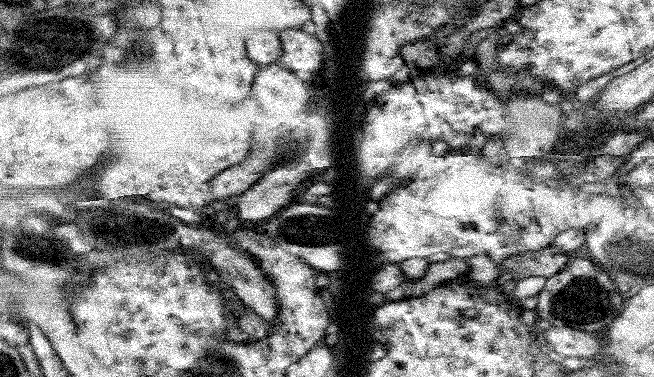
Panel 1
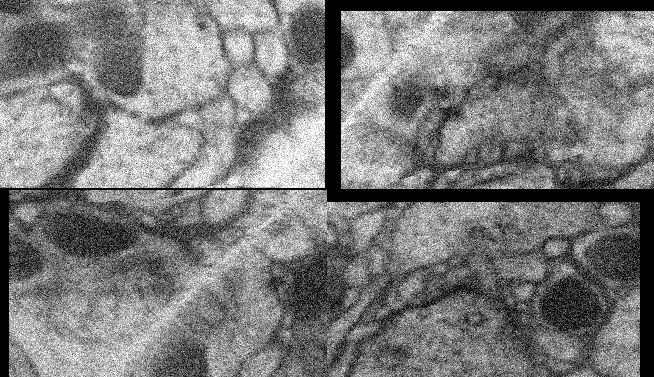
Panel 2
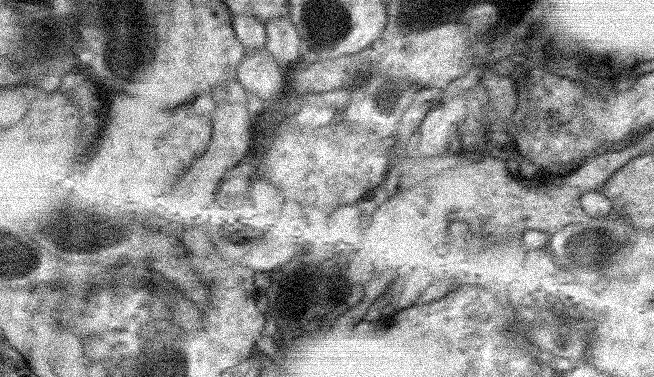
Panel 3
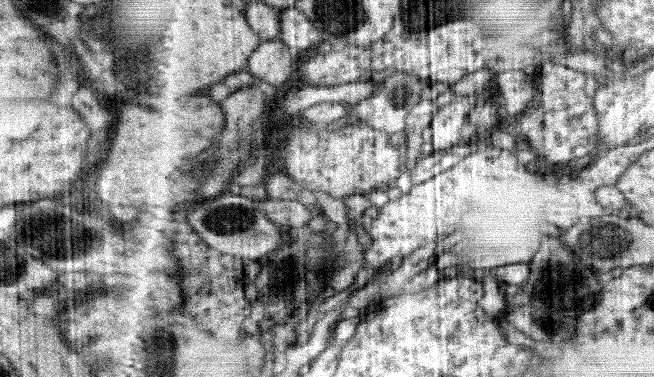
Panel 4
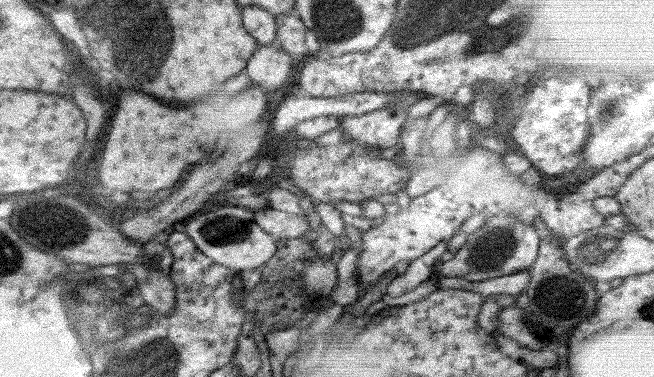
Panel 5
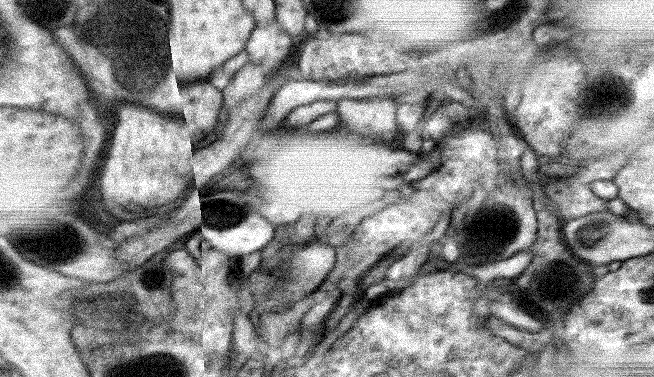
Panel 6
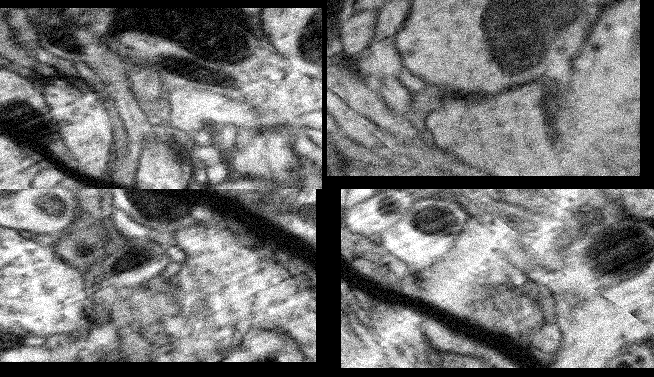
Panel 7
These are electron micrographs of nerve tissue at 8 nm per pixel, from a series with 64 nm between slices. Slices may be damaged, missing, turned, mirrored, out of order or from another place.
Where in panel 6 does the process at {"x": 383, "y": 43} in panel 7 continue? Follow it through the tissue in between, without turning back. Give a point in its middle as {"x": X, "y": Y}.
{"x": 268, "y": 44}

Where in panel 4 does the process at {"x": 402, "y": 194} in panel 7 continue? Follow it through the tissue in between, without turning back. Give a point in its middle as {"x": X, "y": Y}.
{"x": 283, "y": 214}

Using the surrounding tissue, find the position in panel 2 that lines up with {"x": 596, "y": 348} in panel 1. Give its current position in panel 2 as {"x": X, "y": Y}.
{"x": 587, "y": 353}

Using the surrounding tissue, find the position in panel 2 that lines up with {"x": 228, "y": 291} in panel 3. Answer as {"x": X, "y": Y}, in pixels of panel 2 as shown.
{"x": 245, "y": 281}

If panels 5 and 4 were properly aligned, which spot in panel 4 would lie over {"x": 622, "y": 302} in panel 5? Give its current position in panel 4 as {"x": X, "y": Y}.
{"x": 623, "y": 292}

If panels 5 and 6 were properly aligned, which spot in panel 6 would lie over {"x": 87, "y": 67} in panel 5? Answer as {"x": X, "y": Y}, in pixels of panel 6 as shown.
{"x": 88, "y": 84}

